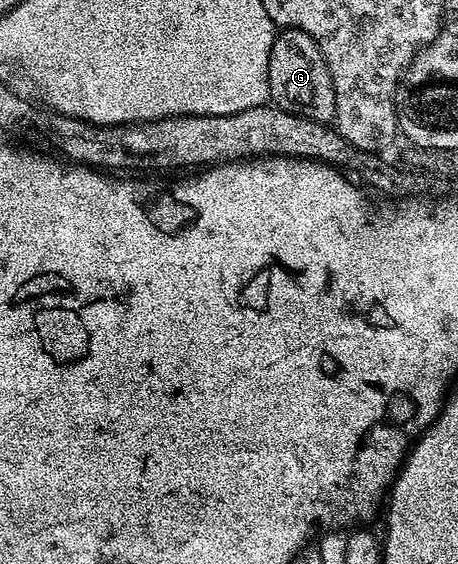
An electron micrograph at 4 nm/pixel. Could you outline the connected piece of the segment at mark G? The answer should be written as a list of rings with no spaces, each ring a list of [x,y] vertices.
[[[286,27],[278,30],[273,37],[271,57],[267,61],[269,94],[272,102],[293,115],[332,124],[337,118],[335,85],[327,69],[327,61],[315,41],[303,29]]]

